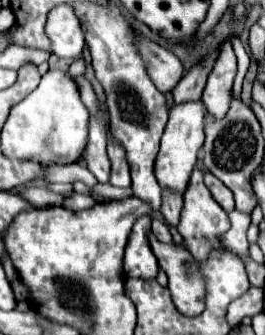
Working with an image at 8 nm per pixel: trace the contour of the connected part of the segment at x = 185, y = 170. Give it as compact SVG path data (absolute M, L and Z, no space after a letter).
M185 101L185 103L177 103L169 109L169 121L165 125L165 131L161 137L161 149L159 149L159 155L155 161L155 175L157 175L157 181L161 187L175 189L177 193L185 191L189 173L193 171L193 167L197 163L197 153L205 139L203 127L205 127L203 101Z

